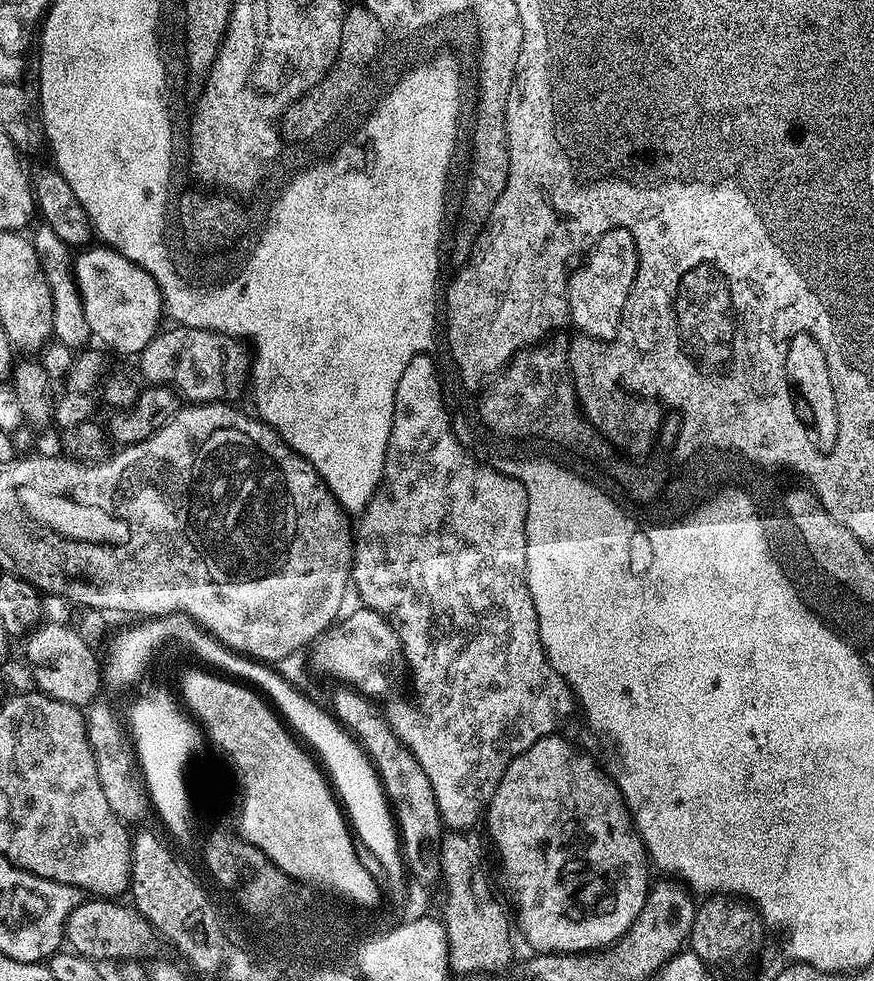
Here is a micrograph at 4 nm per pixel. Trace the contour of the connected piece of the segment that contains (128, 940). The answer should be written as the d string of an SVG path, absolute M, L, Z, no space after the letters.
M84 898L81 899L80 903L77 904L76 908L70 910L68 916L63 922L62 925L62 936L66 941L68 939L67 947L71 949L71 951L77 952L79 956L85 956L88 960L95 960L97 962L103 961L106 959L119 960L121 958L136 958L139 957L139 952L148 952L152 947L158 943L158 937L154 929L150 927L148 924L148 919L146 919L143 914L135 906L131 903L125 902L125 904L119 904L119 899L116 898Z

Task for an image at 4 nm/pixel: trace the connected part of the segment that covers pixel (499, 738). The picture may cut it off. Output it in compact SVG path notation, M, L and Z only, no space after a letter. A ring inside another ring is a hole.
M424 357L423 359L412 360L411 367L408 368L407 372L404 372L403 380L400 381L400 386L396 389L394 394L394 408L392 414L392 425L390 426L388 445L385 448L384 454L384 469L383 475L380 478L379 485L375 492L368 500L368 505L364 507L364 511L359 513L358 519L360 520L356 524L356 540L351 541L350 544L350 580L354 585L356 584L356 592L360 595L359 603L365 608L372 608L378 614L382 614L388 620L389 624L392 625L396 630L396 637L400 640L400 647L402 649L402 660L408 663L408 668L412 671L412 679L410 680L411 691L414 692L416 689L420 688L420 692L445 692L444 696L420 696L420 712L412 712L412 706L410 708L404 708L404 698L396 698L393 700L393 704L389 706L388 713L386 713L386 719L389 724L389 730L392 731L397 738L412 752L413 758L421 766L421 770L425 772L426 778L429 780L429 784L435 792L436 806L440 814L441 821L449 829L456 830L461 826L460 823L463 822L467 816L472 816L476 812L476 803L487 802L491 798L494 790L496 789L496 783L502 778L502 774L506 770L506 766L509 762L516 757L516 753L525 752L530 746L534 746L534 742L538 742L543 736L551 736L552 733L548 731L551 728L553 732L557 730L552 727L554 724L557 728L560 728L559 724L556 723L556 716L559 716L562 720L563 717L560 712L564 712L564 708L574 708L574 697L564 696L564 689L568 687L563 680L557 678L552 670L552 665L549 664L548 660L544 656L544 647L540 644L540 627L536 621L536 612L532 608L532 599L528 593L528 582L524 578L524 567L526 566L526 538L524 537L524 515L528 512L528 503L526 502L526 490L520 485L520 481L510 478L509 476L503 476L500 472L495 472L493 468L483 466L481 463L467 460L458 460L458 452L460 453L460 445L453 435L452 427L448 418L448 414L444 414L440 411L440 405L437 404L436 400L436 388L435 380L432 378L433 363L430 362L430 358ZM424 700L445 700L446 711L445 712L424 712Z

